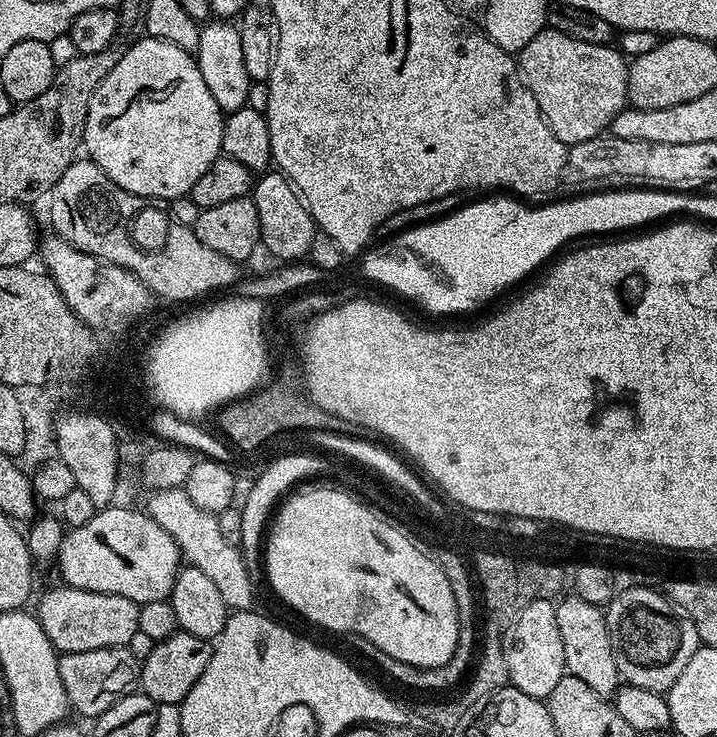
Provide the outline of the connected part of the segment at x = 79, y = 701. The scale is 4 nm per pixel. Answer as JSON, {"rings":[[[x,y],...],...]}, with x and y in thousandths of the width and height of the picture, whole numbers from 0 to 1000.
{"rings":[[[177,877],[88,886],[81,894],[81,915],[86,915],[86,931],[92,931],[92,947],[99,965],[132,974],[142,969],[142,963],[153,963],[165,947],[191,938],[195,902],[197,897],[181,887]]]}

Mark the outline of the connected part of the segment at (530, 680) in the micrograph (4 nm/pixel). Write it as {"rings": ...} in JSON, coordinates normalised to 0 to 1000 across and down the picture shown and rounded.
{"rings":[[[768,814],[739,817],[713,843],[714,864],[706,868],[709,920],[713,932],[759,950],[789,915],[784,864],[778,858],[775,820]]]}

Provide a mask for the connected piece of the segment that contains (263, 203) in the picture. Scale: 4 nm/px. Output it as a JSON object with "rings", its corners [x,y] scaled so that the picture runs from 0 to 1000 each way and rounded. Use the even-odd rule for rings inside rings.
{"rings":[[[389,231],[370,232],[356,246],[349,265],[360,285],[367,341],[371,339],[377,346],[386,347],[391,355],[423,354],[430,347],[444,311],[441,297],[432,292],[428,277],[424,275],[413,254],[402,246],[402,240]]]}

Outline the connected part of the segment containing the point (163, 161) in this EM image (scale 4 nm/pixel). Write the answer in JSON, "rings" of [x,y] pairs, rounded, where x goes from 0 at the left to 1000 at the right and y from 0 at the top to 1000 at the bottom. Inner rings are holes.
{"rings":[[[211,52],[199,53],[191,53],[174,64],[165,84],[153,95],[153,100],[148,100],[148,106],[142,106],[137,122],[131,122],[131,133],[126,133],[126,149],[120,155],[114,201],[121,216],[132,220],[170,258],[176,258],[181,263],[204,266],[212,274],[238,274],[250,266],[264,265],[271,247],[276,247],[276,242],[282,242],[282,236],[287,236],[287,231],[293,231],[293,225],[310,210],[314,153],[307,151],[304,138],[298,138],[298,128],[293,128],[293,117],[287,117],[287,106],[282,106],[282,95],[273,87],[273,77],[269,72],[243,62],[243,57]]]}

